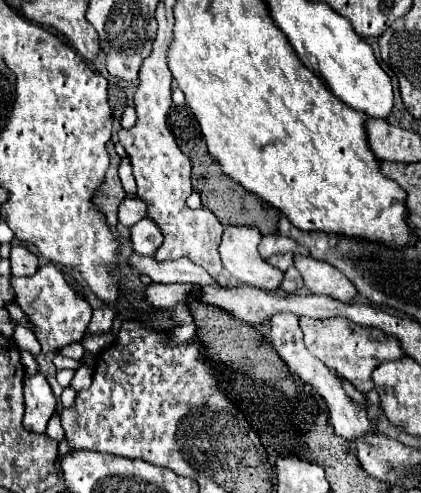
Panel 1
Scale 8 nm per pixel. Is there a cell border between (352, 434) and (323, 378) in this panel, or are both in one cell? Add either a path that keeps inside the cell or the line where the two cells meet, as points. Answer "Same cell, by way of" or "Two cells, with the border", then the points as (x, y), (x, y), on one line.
Same cell, by way of (350, 432)

